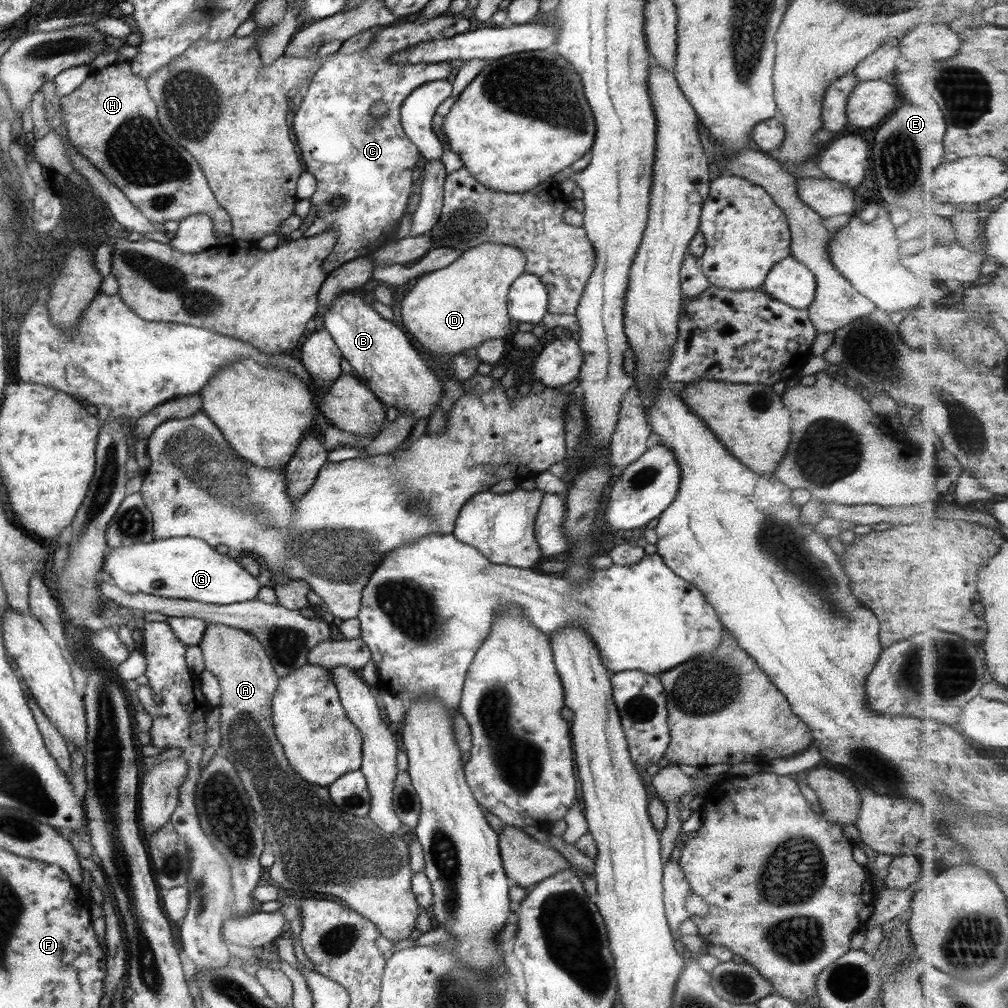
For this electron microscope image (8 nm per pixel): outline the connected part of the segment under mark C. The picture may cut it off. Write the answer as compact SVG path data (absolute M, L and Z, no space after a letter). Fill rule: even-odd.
M444 14L422 24L417 24L410 18L379 28L373 38L374 43L365 50L350 55L331 54L323 62L322 67L315 71L302 104L298 106L292 120L292 130L302 154L302 163L306 164L306 170L317 180L317 189L309 198L315 211L307 225L303 227L303 236L308 238L334 229L340 238L335 249L322 263L325 272L332 272L351 260L371 256L382 245L396 238L401 218L407 212L408 197L413 184L412 170L418 162L420 153L403 130L400 108L416 88L428 82L446 80L453 69L449 61L418 65L389 62L389 54L440 38L443 30L453 26L457 17L458 15ZM378 100L384 100L388 104L386 118L382 120L376 120L370 115L370 106Z

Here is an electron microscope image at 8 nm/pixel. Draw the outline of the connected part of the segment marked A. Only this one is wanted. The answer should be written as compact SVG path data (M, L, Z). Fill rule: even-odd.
M210 622L197 645L201 648L205 669L216 676L222 687L222 700L218 706L221 710L220 751L235 766L255 813L266 821L268 845L275 856L274 864L268 870L270 878L288 892L334 894L352 910L376 925L388 940L396 943L410 939L422 908L411 889L413 872L409 865L408 837L402 839L398 835L382 831L368 816L358 817L340 810L329 797L326 786L310 784L290 766L273 727L271 700L278 690L279 676L262 643L254 635L238 628Z

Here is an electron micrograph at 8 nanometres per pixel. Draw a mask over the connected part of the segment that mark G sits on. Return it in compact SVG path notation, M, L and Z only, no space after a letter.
M194 537L154 539L148 542L135 542L132 546L124 546L124 548L114 548L110 554L106 554L101 570L110 575L114 585L120 590L130 594L141 592L164 598L197 600L204 604L225 605L254 600L262 588L256 578L242 568L238 559L230 559L227 555L219 554L214 547L208 546L207 542Z

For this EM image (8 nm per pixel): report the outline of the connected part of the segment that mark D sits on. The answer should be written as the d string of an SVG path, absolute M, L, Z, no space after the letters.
M484 242L465 250L446 268L425 274L404 299L401 314L404 328L436 355L456 355L483 342L505 338L515 331L515 323L507 309L512 283L525 273L526 257L516 246Z

